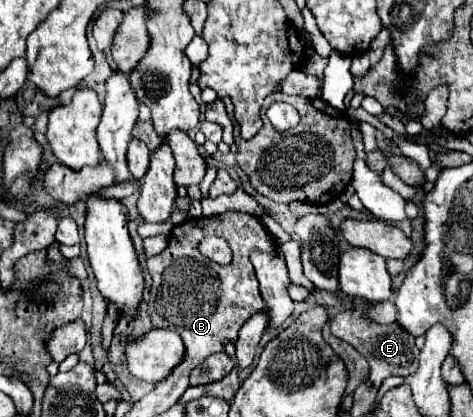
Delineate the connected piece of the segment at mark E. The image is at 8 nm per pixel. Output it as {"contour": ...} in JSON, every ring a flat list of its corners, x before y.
{"contour":[[358,299,354,303,354,309,348,309,348,311,342,311,338,313,332,321,330,321,330,327,332,327,332,333,350,343,358,353,362,353,366,357,366,361,370,363,370,381,380,387,382,381,390,375,398,375,398,377,408,377,412,375,416,369,418,369,418,347,414,343,414,337,408,335,404,329,400,329,396,323,390,323,390,325,378,325,378,323,372,323,368,321,364,315,362,315,362,309,368,305,368,301,364,299]]}

